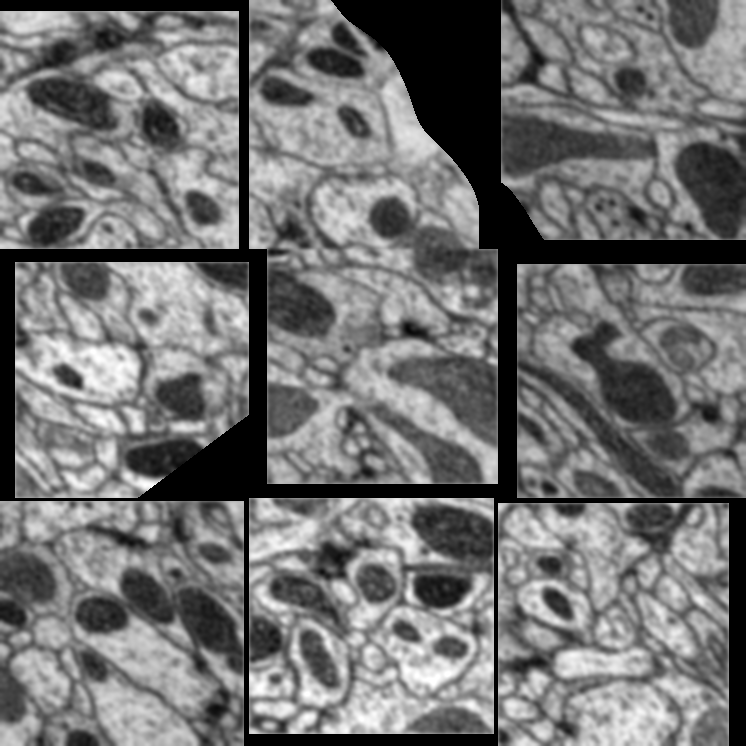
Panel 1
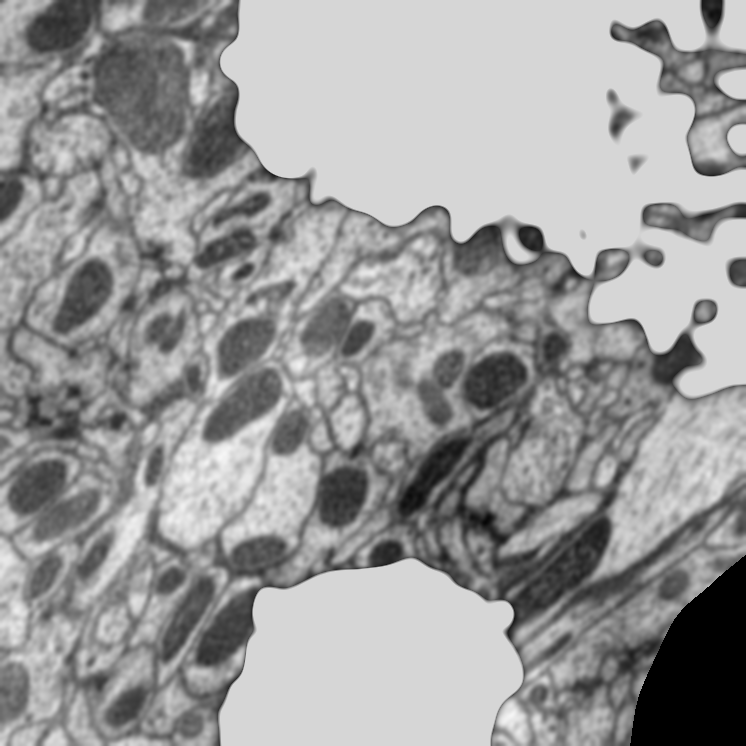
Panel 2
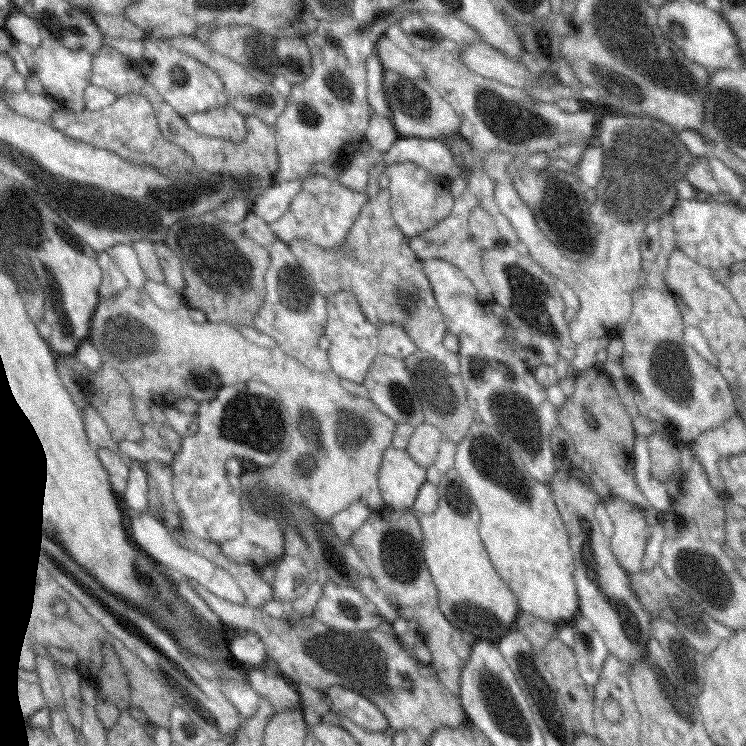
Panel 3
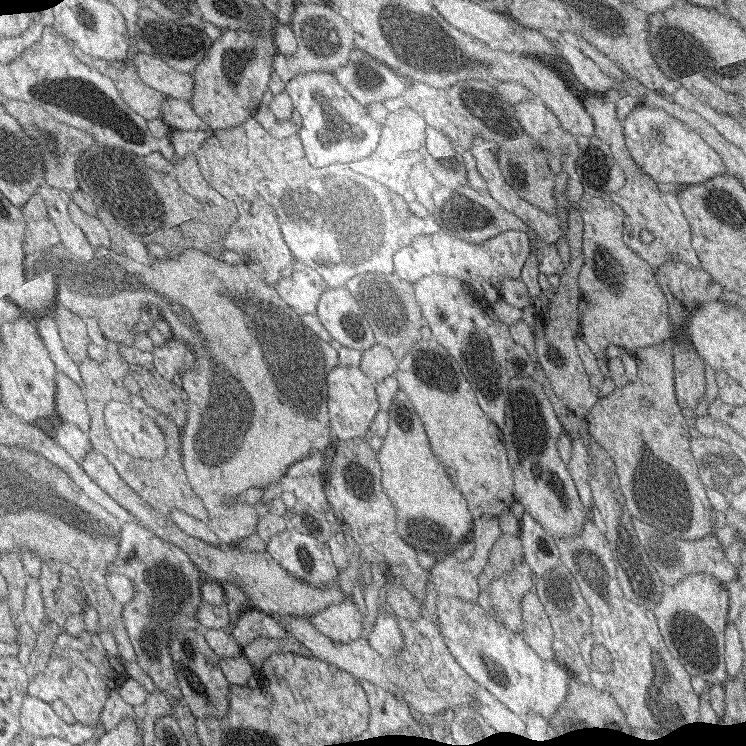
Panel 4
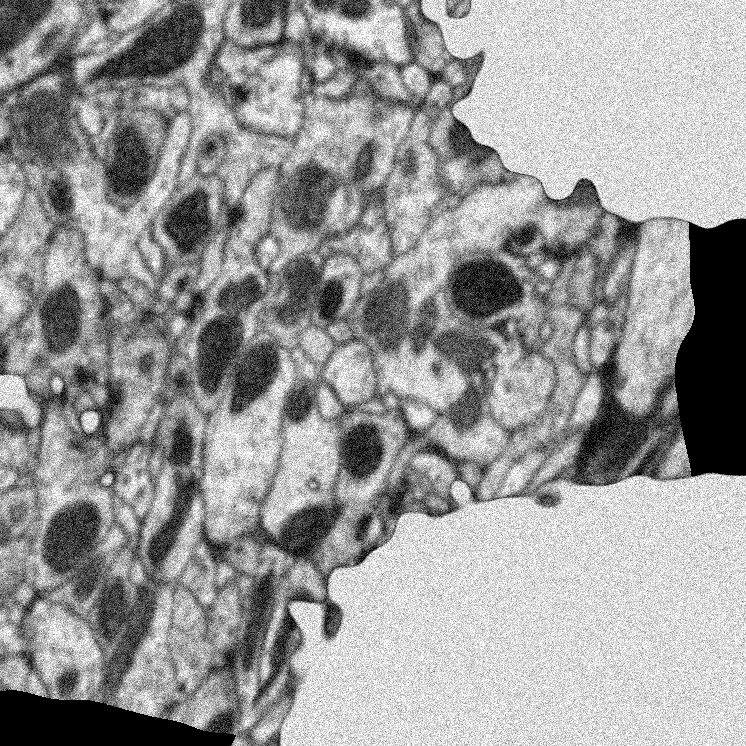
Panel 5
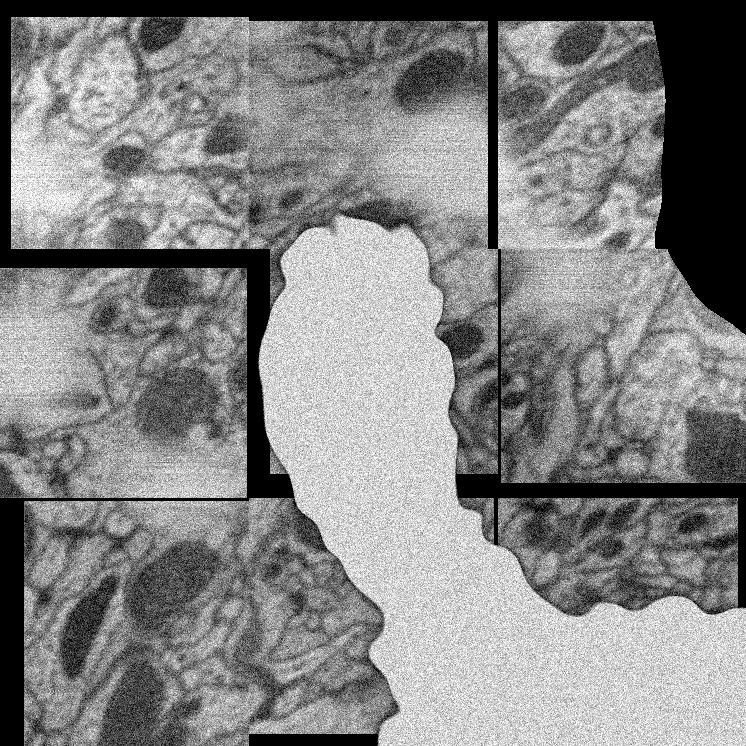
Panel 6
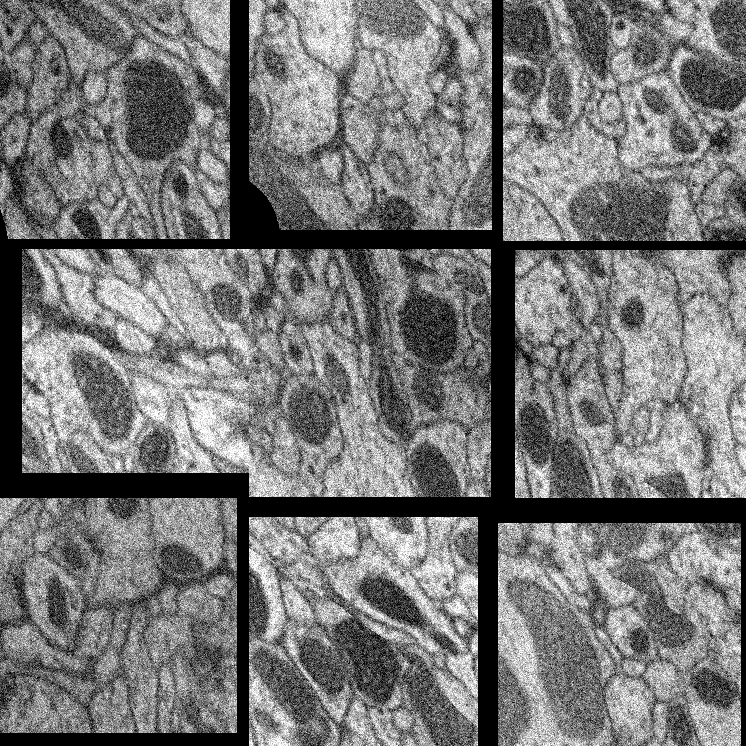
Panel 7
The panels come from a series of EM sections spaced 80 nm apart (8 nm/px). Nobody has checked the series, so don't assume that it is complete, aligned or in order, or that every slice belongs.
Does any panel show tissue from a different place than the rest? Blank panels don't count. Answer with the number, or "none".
none

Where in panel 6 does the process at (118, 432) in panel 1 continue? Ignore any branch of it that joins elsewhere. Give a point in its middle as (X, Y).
(630, 282)

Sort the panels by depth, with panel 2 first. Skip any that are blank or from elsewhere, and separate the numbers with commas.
2, 3, 5, 6, 4, 1, 7

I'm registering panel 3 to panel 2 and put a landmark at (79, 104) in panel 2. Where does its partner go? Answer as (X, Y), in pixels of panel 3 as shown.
(700, 192)

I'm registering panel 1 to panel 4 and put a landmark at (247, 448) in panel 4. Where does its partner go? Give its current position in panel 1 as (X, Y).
(720, 10)

